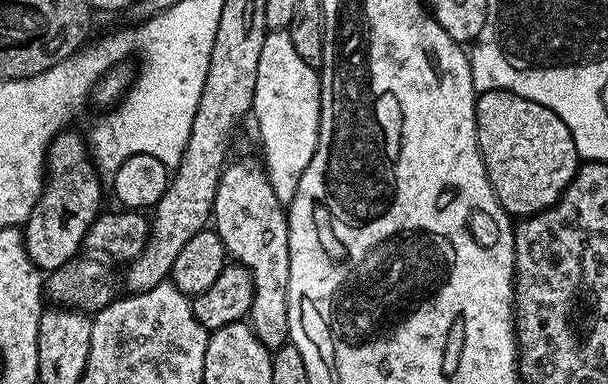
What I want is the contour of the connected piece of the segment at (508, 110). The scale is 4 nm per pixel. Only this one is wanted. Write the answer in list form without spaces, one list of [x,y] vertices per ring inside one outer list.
[[[503,89],[478,93],[474,110],[476,111],[478,150],[482,153],[483,163],[486,164],[490,186],[507,214],[518,219],[533,217],[535,213],[542,213],[556,204],[562,198],[562,193],[568,187],[570,180],[576,175],[580,164],[572,131],[564,127],[564,119],[560,119],[556,111],[548,111],[548,107],[540,107],[540,103],[532,103],[532,99],[524,99],[512,91]]]

